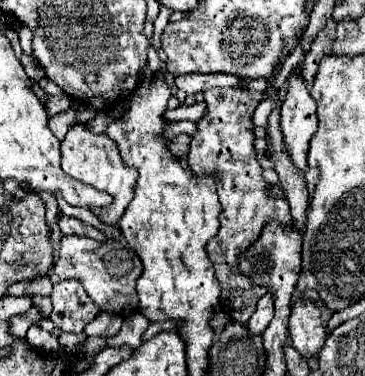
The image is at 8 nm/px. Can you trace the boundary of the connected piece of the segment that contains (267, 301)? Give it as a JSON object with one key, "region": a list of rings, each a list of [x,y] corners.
{"region":[[[264,294],[258,302],[258,308],[256,312],[252,314],[250,322],[248,322],[248,336],[254,336],[254,334],[262,334],[266,330],[266,326],[270,324],[274,316],[274,304],[272,304],[272,296],[270,294]]]}

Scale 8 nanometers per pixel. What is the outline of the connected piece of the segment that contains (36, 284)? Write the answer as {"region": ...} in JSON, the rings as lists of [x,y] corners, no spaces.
{"region":[[[42,276],[38,280],[34,280],[28,288],[26,288],[26,296],[50,296],[52,292],[52,282],[48,276]]]}

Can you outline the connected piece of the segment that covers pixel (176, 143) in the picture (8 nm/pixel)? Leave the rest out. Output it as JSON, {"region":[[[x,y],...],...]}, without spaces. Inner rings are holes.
{"region":[[[180,134],[178,138],[172,138],[170,142],[168,142],[168,150],[172,152],[172,156],[176,156],[178,160],[182,160],[182,158],[186,158],[186,154],[188,154],[188,146],[190,146],[190,136],[188,134]]]}

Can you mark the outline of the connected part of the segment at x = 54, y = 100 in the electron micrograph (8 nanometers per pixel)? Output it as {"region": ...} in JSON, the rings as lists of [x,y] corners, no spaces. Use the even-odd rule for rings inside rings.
{"region":[[[60,94],[60,96],[50,96],[50,102],[48,102],[48,116],[54,116],[54,114],[60,114],[60,112],[66,112],[70,108],[72,100],[66,96],[66,94]]]}

